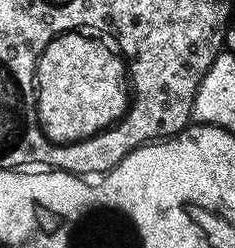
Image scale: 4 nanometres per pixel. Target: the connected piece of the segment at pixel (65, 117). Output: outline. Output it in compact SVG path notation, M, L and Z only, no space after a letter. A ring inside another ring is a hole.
M66 31L47 43L43 53L37 59L36 77L37 119L41 131L48 137L50 144L80 143L84 139L94 138L113 126L128 111L131 91L128 82L128 66L124 58L109 44L87 37L79 31Z

